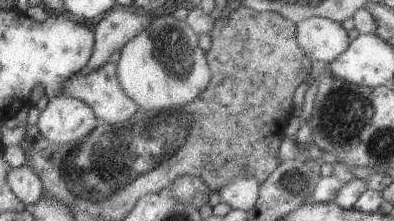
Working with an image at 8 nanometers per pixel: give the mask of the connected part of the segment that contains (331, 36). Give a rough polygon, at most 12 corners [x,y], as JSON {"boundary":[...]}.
{"boundary":[[340,22],[295,23],[297,45],[326,67],[349,44]]}

